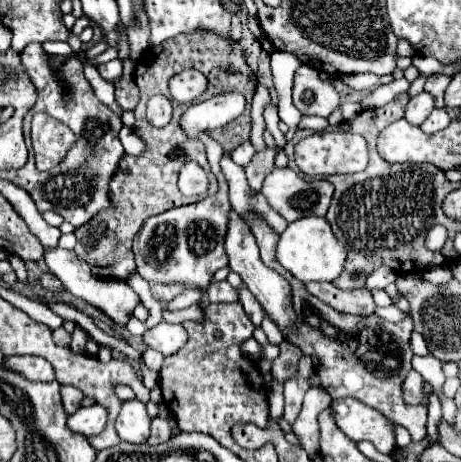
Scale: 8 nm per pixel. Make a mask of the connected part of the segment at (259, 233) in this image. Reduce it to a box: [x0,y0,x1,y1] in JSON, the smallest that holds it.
[247,212,427,442]

